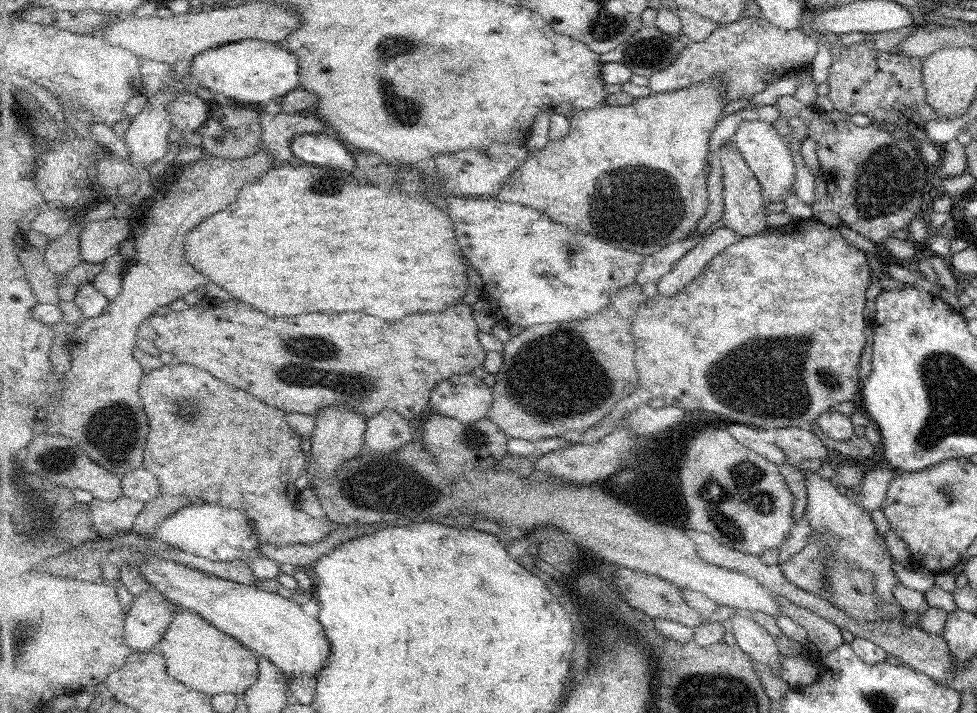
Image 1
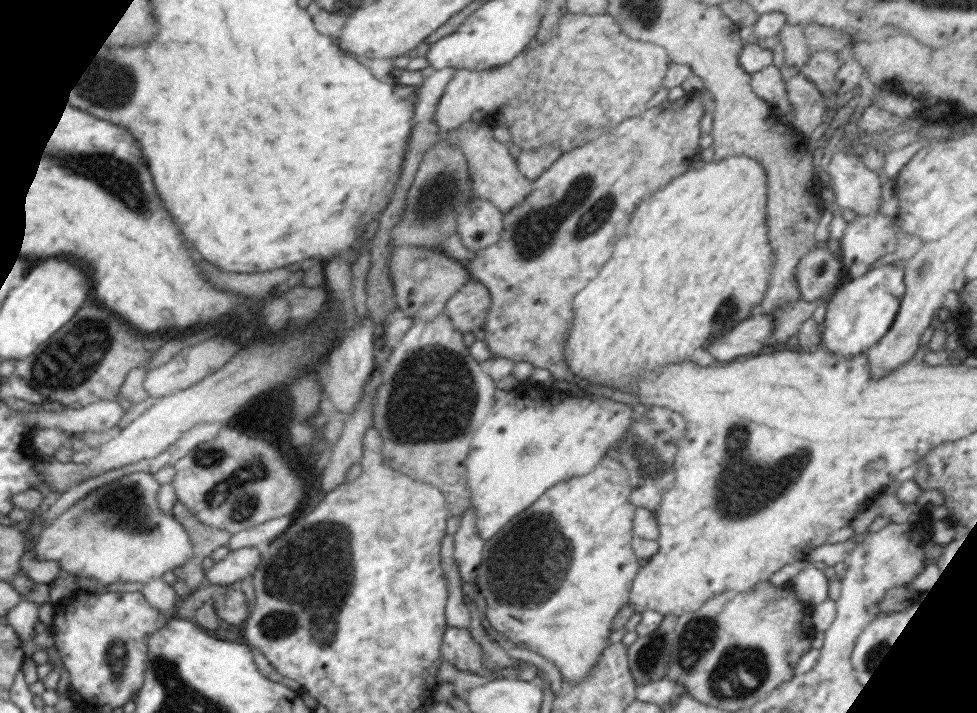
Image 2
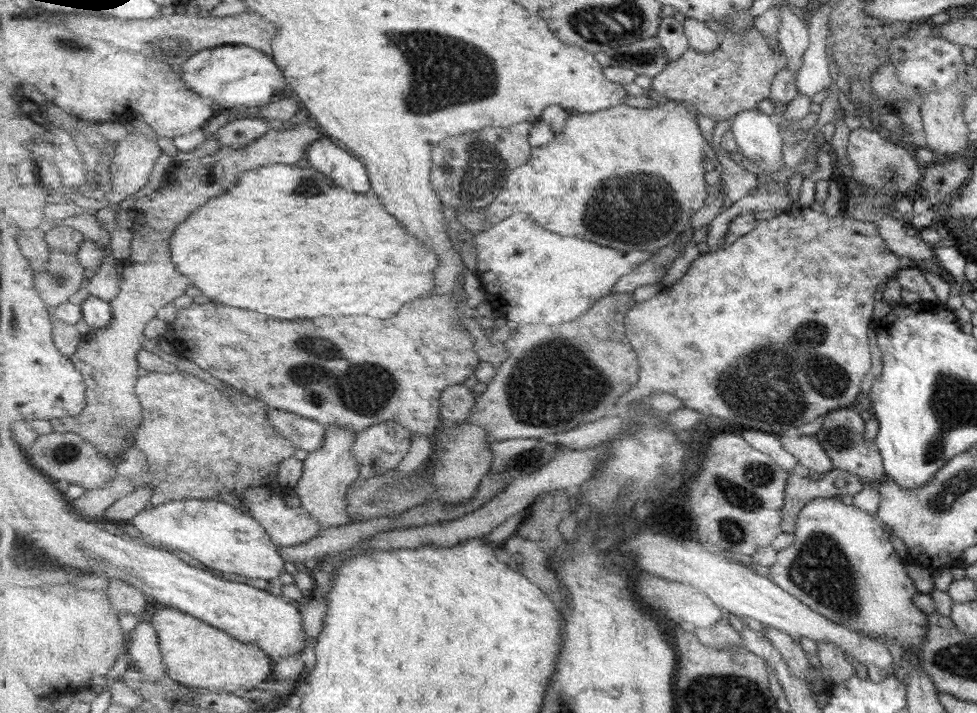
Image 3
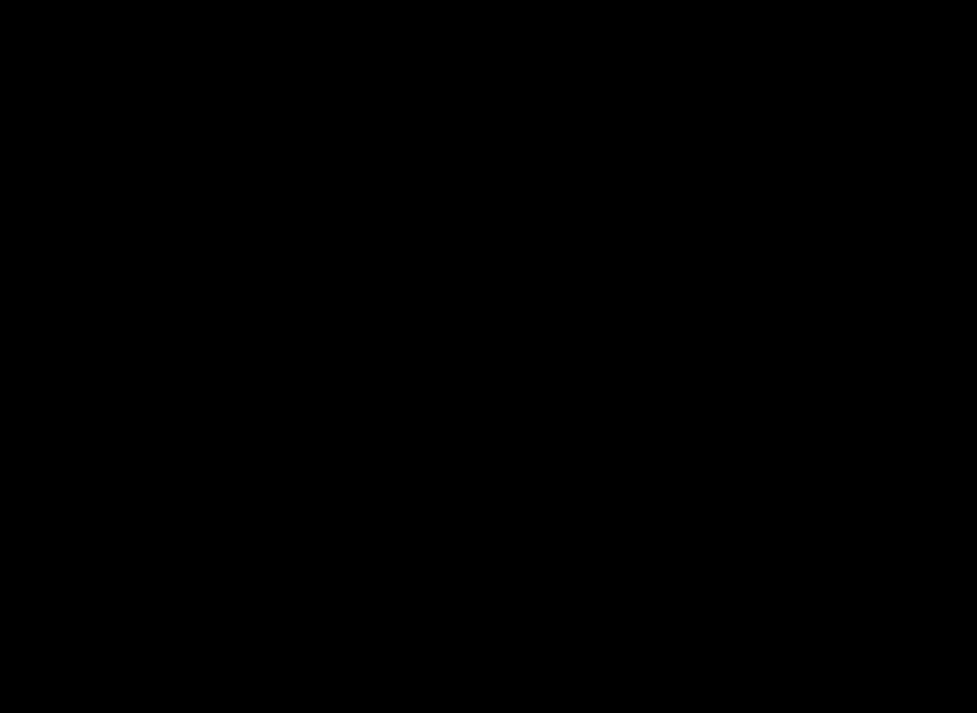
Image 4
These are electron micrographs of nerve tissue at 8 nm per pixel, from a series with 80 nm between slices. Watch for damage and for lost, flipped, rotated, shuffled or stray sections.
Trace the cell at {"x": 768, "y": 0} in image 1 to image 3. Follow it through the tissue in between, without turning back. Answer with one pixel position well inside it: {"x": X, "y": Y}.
{"x": 792, "y": 35}

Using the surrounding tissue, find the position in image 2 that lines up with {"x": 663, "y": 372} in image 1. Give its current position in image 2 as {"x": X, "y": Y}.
{"x": 377, "y": 492}

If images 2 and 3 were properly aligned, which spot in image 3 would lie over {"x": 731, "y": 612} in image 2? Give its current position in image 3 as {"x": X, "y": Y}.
{"x": 562, "y": 12}

